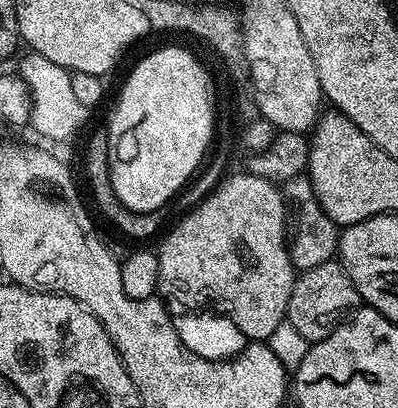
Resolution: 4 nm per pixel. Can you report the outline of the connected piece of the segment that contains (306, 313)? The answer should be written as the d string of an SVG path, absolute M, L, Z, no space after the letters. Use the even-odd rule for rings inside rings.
M330 260L310 270L302 270L294 277L287 320L309 343L322 342L361 305L359 292L340 261Z

